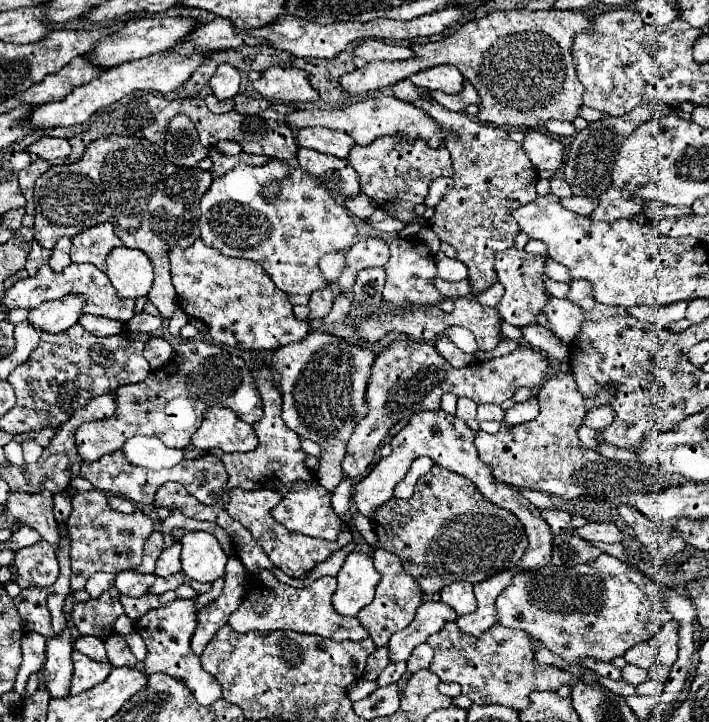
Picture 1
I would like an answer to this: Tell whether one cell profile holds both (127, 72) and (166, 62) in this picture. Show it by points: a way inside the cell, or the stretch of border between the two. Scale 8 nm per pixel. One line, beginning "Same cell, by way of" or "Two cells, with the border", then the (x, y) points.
Same cell, by way of (146, 73)

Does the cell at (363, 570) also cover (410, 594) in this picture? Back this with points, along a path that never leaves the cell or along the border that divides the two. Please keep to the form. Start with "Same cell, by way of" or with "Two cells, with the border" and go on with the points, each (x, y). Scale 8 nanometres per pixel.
Two cells, with the border (357, 617), (358, 613), (374, 600), (375, 588), (381, 579), (380, 573), (374, 567), (371, 554)

